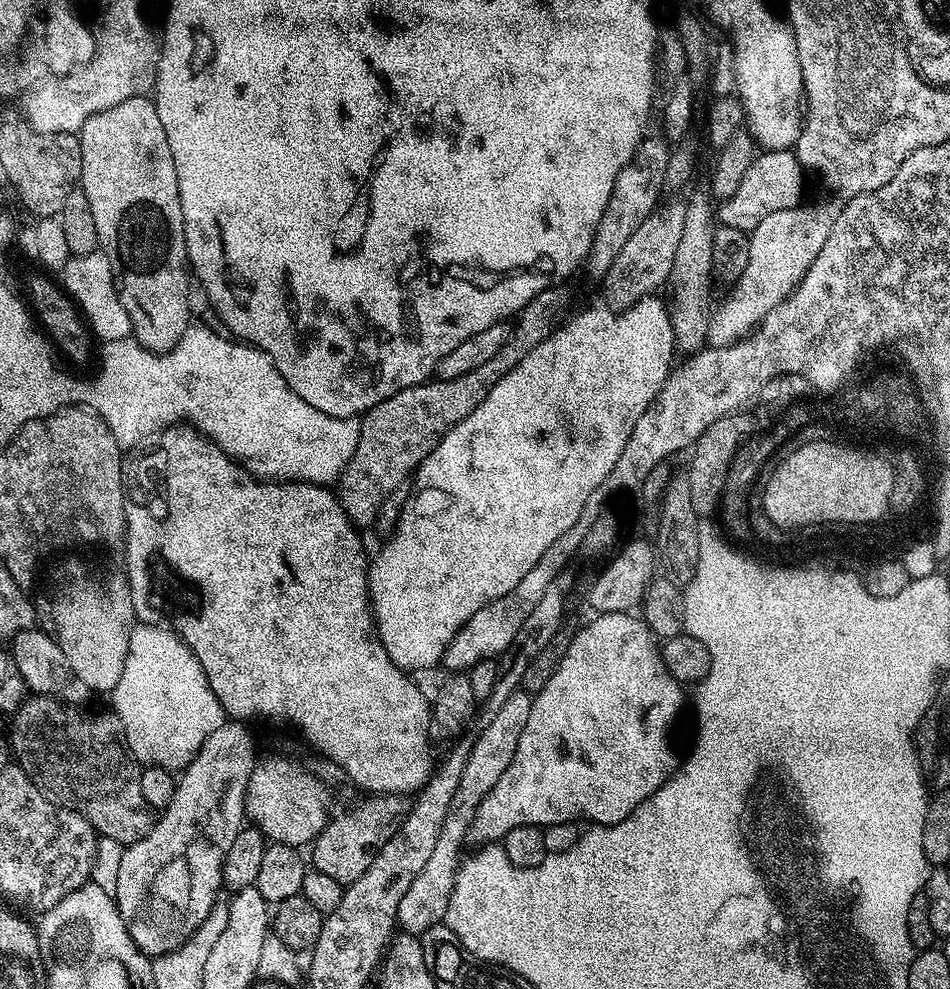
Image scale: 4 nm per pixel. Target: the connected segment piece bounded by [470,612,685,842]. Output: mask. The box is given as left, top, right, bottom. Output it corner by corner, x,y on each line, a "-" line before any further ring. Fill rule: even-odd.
619,612
618,614
597,615
572,641
568,649
563,649
560,665
554,670
554,678
546,682
541,692
535,693
530,718
526,718
526,726
522,730
522,738
518,738
518,750
506,766
506,774
494,782
494,790
486,794
482,800
482,806
478,808
478,814
474,814
474,822
470,833
471,839
479,842
500,842
505,834
514,830
514,826
523,824
534,824
547,826
550,824
583,822
592,820
593,825
603,826
605,824
617,824
627,818
635,808
646,798
650,798
659,788
672,777
672,773
678,767
678,756
676,760
676,744
672,741
672,727
680,716
680,707
684,704
685,689
670,674
670,670
664,664
661,645
657,637
653,636
647,624
639,615

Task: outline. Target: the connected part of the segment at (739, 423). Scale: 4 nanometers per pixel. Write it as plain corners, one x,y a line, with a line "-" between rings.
741,411
720,418
697,438
691,449
692,461
688,464
686,477
689,480
693,508
700,518
712,518
717,515
732,460
740,445
757,431
756,420
752,415
751,411

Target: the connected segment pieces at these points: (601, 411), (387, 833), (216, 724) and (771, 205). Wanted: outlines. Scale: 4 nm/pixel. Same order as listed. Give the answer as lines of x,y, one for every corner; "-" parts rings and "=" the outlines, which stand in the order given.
656,294
643,296
638,303
623,310
613,310
607,306
588,308
576,317
573,315
565,319
555,332
551,332
541,344
534,346
534,350
530,350
530,354
526,354
526,358
522,358
522,362
518,362
518,366
514,366
510,374
503,376
492,387
490,394
486,394
474,414
458,422
458,426
451,428
441,438
436,449
425,456
418,469
418,491
400,511
395,531
383,541
385,544
381,546
380,553
376,557
373,555
368,565
368,599
372,606
374,631
398,667
413,670
412,668
432,668
436,663
439,665
444,659
448,644
468,619
488,603
513,591
523,575
533,570
535,564
543,558
548,548
559,544
579,522
580,516
589,507
588,499
601,491
604,481
615,471
615,464
622,456
626,442
630,441
635,423
659,397
663,384
674,368
672,354
674,355
676,342
669,305
658,297
=
372,794
342,816
329,819
326,827
311,845
310,864
315,871
334,878
341,886
353,884
374,862
384,843
396,833
400,821
408,815
410,800
404,794
=
137,623
135,627
127,633
126,662
118,686
110,694
125,735
123,743
131,759
141,760
141,765
183,770
200,753
206,738
221,731
220,719
225,719
226,713
210,690
198,658
175,631
156,628
155,623
=
786,148
773,152
761,151
746,170
738,190
734,190
734,194
719,205
719,223
721,220
732,232
748,234
768,214
800,206
802,204
800,195
804,192
803,174
805,175
795,151

